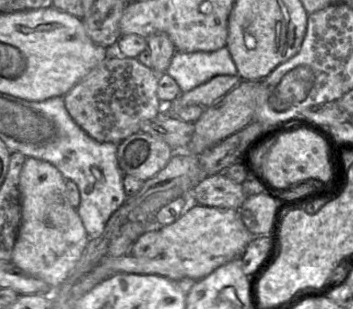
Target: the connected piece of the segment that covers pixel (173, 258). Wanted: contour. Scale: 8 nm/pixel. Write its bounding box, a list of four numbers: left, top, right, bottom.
[159,203,256,280]

